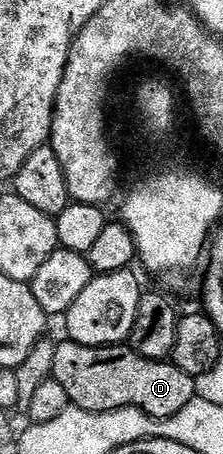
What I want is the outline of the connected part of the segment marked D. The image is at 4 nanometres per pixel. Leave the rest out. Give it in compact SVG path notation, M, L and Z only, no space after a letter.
M60 342L53 357L53 377L69 393L71 406L93 413L140 407L150 419L170 419L197 396L196 376L181 373L170 361L149 361L127 345L90 347Z

